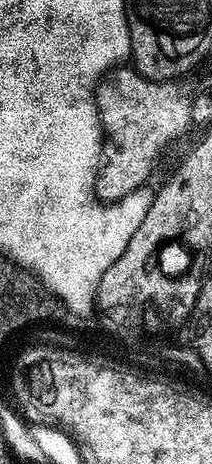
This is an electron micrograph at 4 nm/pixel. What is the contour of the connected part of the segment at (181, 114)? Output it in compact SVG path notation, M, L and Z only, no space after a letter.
M132 66L114 67L98 80L95 105L103 137L101 163L93 182L98 201L116 202L135 189L146 187L145 179L152 174L165 147L185 131L190 131L191 96L179 85L177 82L148 80Z

